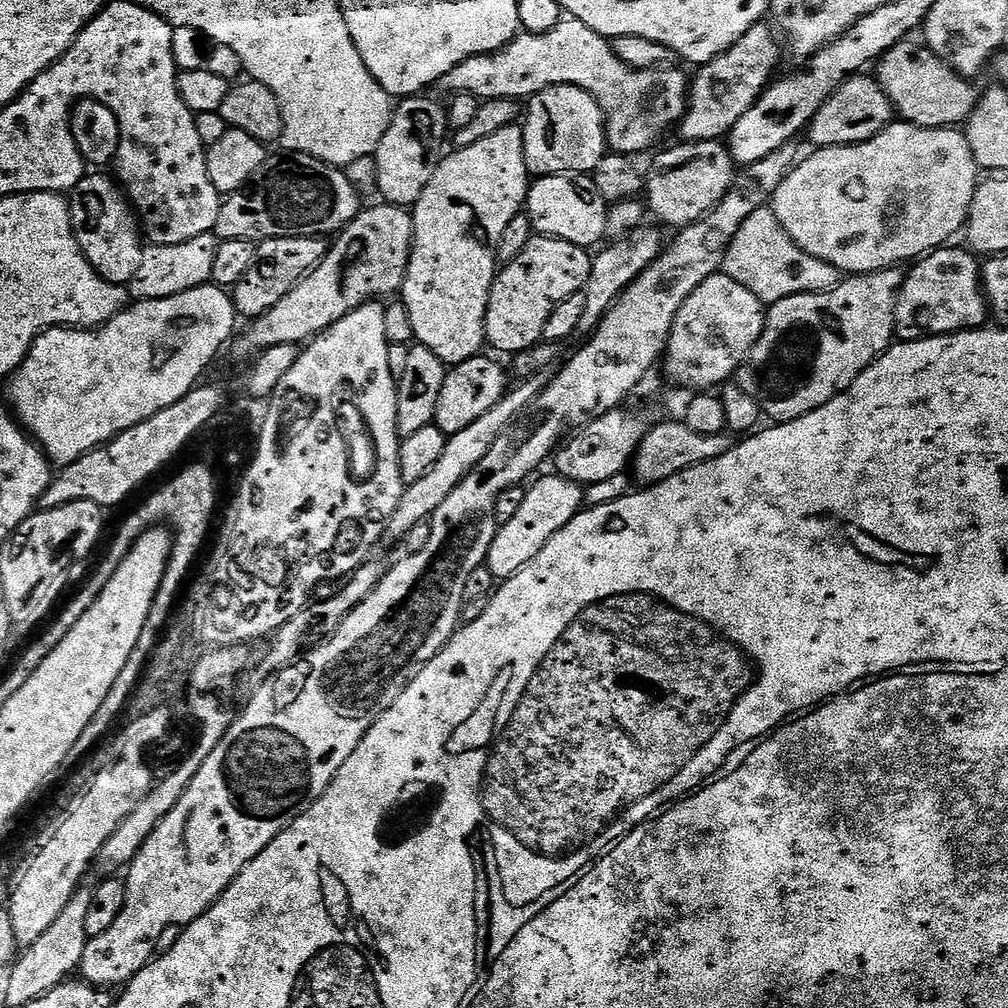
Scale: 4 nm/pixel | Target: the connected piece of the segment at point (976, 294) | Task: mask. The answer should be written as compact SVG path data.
M952 247L937 248L935 252L929 252L927 256L917 259L907 269L904 285L896 300L896 336L901 341L919 340L925 336L947 336L954 332L982 328L989 323L990 309L988 298L984 294L981 261L967 247Z

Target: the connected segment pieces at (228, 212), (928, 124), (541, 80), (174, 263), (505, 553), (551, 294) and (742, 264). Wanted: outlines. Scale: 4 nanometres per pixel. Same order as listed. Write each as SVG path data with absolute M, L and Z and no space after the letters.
M284 152L279 155L269 155L268 159L262 162L262 166L258 166L256 173L237 192L231 193L221 203L214 229L220 240L242 238L259 242L291 236L328 238L339 233L347 224L351 224L352 219L361 212L362 198L354 190L354 186L350 186L350 178L346 178L343 168L336 168L333 164L297 152Z
M905 42L895 44L885 56L878 61L878 79L892 102L892 107L898 113L901 121L917 124L920 128L950 128L960 126L967 121L976 109L978 88L975 88L971 79L959 76L942 58L938 58L923 43Z
M564 18L557 28L546 34L520 34L510 41L507 48L501 48L499 52L466 58L448 72L442 84L449 88L449 93L465 92L477 96L481 102L498 98L520 102L556 84L578 86L582 91L589 92L602 110L604 130L608 134L608 148L616 154L637 154L636 152L644 152L647 148L654 147L671 128L673 131L688 109L689 77L684 77L678 69L672 67L632 68L622 62L618 54L614 54L611 43L605 37L590 30L590 26L582 22Z
M207 232L198 238L190 238L190 242L182 242L174 246L153 244L145 247L142 266L138 266L138 274L134 274L130 285L131 299L139 302L170 298L174 294L182 294L186 290L194 290L198 286L209 283L214 270L217 243L217 237L212 232Z
M555 474L535 480L531 481L518 514L514 514L510 522L499 525L496 529L486 566L497 581L509 580L515 572L522 570L522 566L526 566L526 562L530 562L530 558L534 558L534 554L538 554L538 550L542 550L542 546L546 546L546 542L550 542L550 538L558 534L558 530L562 530L562 526L566 526L566 522L573 520L582 510L584 488L581 485Z
M533 235L526 250L496 273L484 319L485 341L498 351L510 354L524 352L541 343L554 306L581 291L588 283L591 269L589 249L553 236Z
M771 207L754 210L754 214L742 222L742 230L734 234L734 242L730 242L726 250L722 272L734 278L734 282L746 286L746 290L750 290L750 294L757 296L765 306L777 304L782 298L790 298L794 294L828 292L837 288L842 279L839 268L814 258L793 242Z

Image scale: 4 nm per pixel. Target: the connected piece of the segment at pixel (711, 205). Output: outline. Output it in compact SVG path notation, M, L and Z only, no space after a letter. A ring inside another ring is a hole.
M721 141L680 142L677 145L677 148L666 149L646 172L646 204L651 215L653 212L661 220L661 225L673 224L673 229L679 230L715 210L730 190L738 168Z

